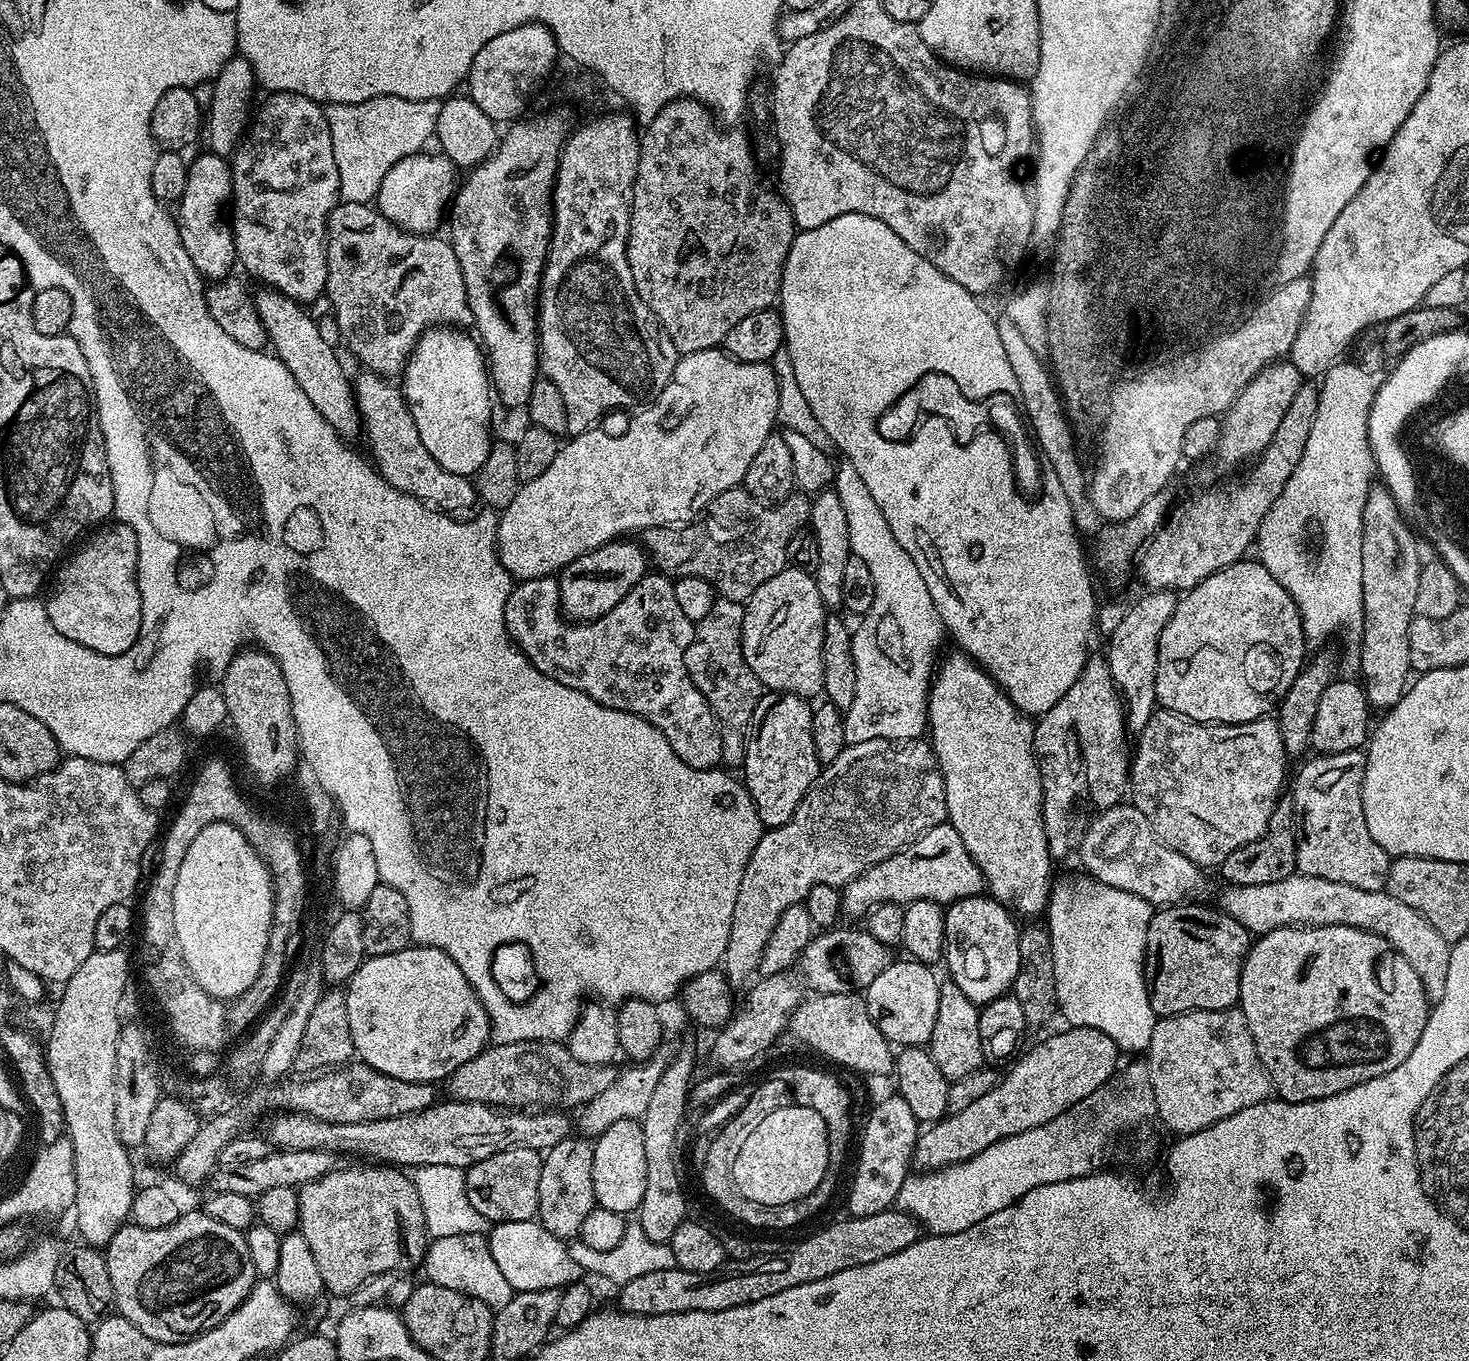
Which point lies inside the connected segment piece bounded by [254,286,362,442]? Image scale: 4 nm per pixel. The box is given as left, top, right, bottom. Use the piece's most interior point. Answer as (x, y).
(294, 339)

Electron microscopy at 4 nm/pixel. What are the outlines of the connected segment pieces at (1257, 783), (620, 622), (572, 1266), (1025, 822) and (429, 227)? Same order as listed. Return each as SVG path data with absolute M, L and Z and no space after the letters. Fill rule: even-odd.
M1157 710L1152 713L1150 722L1146 722L1137 740L1140 741L1137 744L1135 741L1134 755L1130 760L1130 800L1149 819L1150 826L1153 827L1162 843L1176 850L1178 854L1185 855L1190 862L1199 865L1200 868L1210 870L1210 868L1215 869L1226 858L1230 858L1230 854L1234 854L1238 846L1246 846L1246 842L1254 842L1264 836L1270 822L1270 814L1274 814L1276 805L1282 799L1280 791L1283 788L1285 791L1284 775L1287 774L1288 763L1290 763L1284 750L1280 725L1271 715L1261 716L1258 720L1241 724L1200 724L1197 720L1188 720L1185 716L1179 716L1177 712Z
M645 574L634 590L630 590L630 594L626 594L626 598L614 606L614 610L587 622L569 622L566 619L560 606L560 586L555 579L521 580L506 598L506 630L516 647L542 674L562 682L562 686L570 686L594 698L594 702L602 706L629 712L650 722L662 730L662 734L666 734L666 742L670 742L674 754L678 754L686 766L715 768L721 763L720 727L710 710L708 699L693 684L686 663L694 644L694 621L686 618L678 607L672 580L663 574L652 575Z
M533 1219L496 1224L489 1231L488 1245L498 1270L502 1271L516 1292L561 1289L569 1284L579 1283L586 1274L579 1264L571 1259L567 1243Z
M959 650L953 653L939 661L928 690L930 743L944 779L947 823L958 830L982 870L992 899L1020 918L1041 915L1054 887L1054 861L1046 842L1042 778L1032 748L1033 717L1020 712L979 664Z
M428 150L415 152L402 158L382 178L382 186L374 201L375 207L387 220L394 222L404 232L432 234L437 231L440 219L445 219L446 209L458 188L458 169L443 154L431 156Z

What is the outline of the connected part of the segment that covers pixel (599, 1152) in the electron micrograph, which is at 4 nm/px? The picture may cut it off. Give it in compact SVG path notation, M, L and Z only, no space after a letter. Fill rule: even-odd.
M640 1120L614 1122L614 1126L607 1128L601 1136L595 1137L592 1149L592 1177L597 1205L615 1212L635 1213L642 1202L642 1194L646 1194L646 1146L642 1142Z

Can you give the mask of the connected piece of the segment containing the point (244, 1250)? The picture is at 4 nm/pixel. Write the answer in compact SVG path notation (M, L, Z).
M202 1210L185 1211L162 1230L146 1230L131 1222L124 1224L118 1234L110 1238L104 1261L110 1270L115 1311L138 1326L146 1338L167 1344L190 1340L201 1332L217 1328L245 1300L258 1279L254 1262L250 1262L250 1246L246 1246L244 1232L215 1221Z

